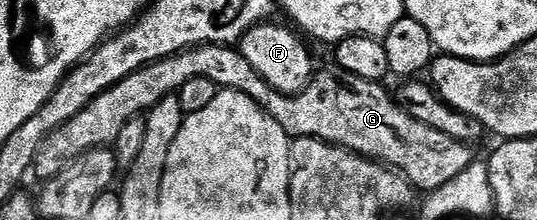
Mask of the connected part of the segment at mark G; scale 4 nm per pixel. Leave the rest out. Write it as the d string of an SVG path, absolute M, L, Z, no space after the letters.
M198 44L195 48L187 48L183 52L154 60L153 63L121 78L109 90L105 90L97 98L93 98L93 102L89 102L89 106L85 106L85 110L81 110L79 114L69 118L61 127L53 130L53 134L49 134L45 138L35 159L34 175L39 175L40 181L43 182L52 180L66 164L71 163L81 154L85 154L90 148L114 145L125 122L129 122L135 116L143 116L150 112L151 108L155 104L160 104L166 96L176 95L180 91L178 88L186 89L189 78L198 76L209 78L212 85L218 86L220 89L233 88L253 98L287 131L288 136L324 140L326 144L337 144L339 147L348 148L351 152L357 152L361 156L368 156L370 160L378 160L388 166L394 166L400 173L406 175L412 185L419 187L420 184L425 188L424 190L432 190L443 186L445 182L453 181L453 178L470 166L473 161L470 143L445 134L434 128L432 124L425 123L424 120L418 120L403 107L392 93L391 97L383 89L382 83L357 78L357 74L349 74L342 70L334 71L316 71L304 92L299 92L296 96L287 96L286 93L269 86L269 82L249 64L245 54L238 47L225 44Z

